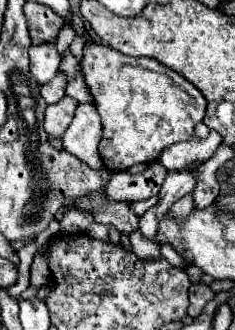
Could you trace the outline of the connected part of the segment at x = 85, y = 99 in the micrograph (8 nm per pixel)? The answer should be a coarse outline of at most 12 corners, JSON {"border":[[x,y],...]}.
{"border":[[82,69],[68,81],[66,95],[78,103],[92,103]]}

